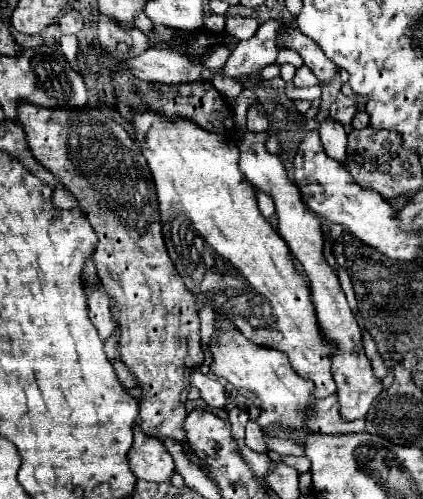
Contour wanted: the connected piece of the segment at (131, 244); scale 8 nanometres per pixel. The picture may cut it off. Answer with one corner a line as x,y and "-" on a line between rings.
20,105
18,121
26,131
28,145
36,161
46,167
78,201
80,209
86,213
90,225
98,235
98,245
92,255
92,261
98,269
98,277
102,287
112,297
112,317
116,319
116,341
120,359
130,367
142,387
140,399
140,429
142,433
156,437
160,441
174,439
184,445
184,453
190,463
202,465
202,461
194,455
194,451
186,443
184,419
186,399
190,389
190,377
204,363
204,353
200,347
200,319
194,303
194,295
184,287
182,277
174,269
174,263
168,257
160,209
156,197
156,185
150,173
150,167
140,151
138,141
126,131
124,125
106,117
100,109
88,107
80,111
52,111
38,109
34,105

